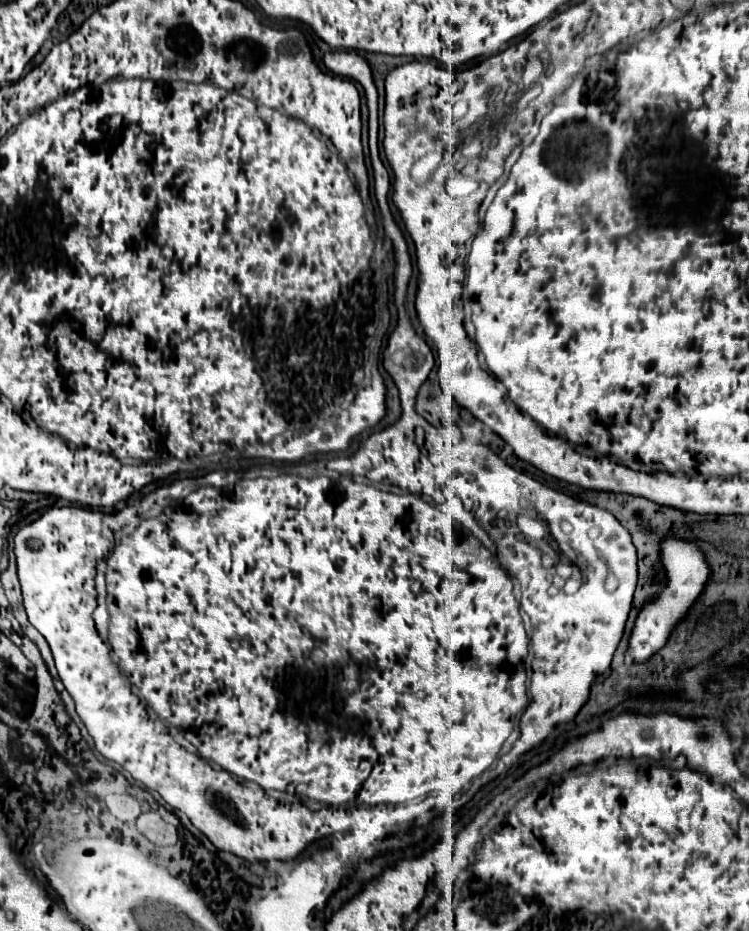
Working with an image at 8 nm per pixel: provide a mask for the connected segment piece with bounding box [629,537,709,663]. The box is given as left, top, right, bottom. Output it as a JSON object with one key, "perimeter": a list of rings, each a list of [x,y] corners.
{"perimeter":[[[671,537],[671,539],[667,539],[661,545],[661,555],[663,555],[663,565],[665,565],[667,577],[669,577],[667,587],[661,591],[661,595],[657,597],[657,601],[647,603],[641,609],[641,613],[639,613],[637,621],[635,621],[635,629],[631,633],[631,641],[629,641],[631,657],[635,661],[639,661],[639,663],[647,661],[653,653],[657,653],[665,645],[671,629],[687,613],[687,609],[699,597],[699,593],[703,591],[703,585],[709,579],[709,567],[705,563],[705,557],[699,551],[699,547],[695,547],[693,543],[679,541],[679,539]]]}

